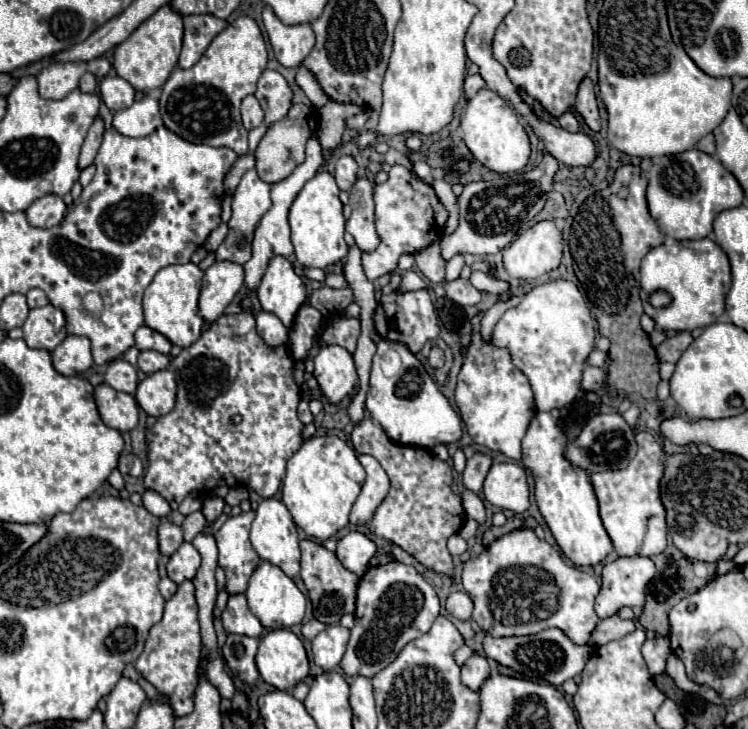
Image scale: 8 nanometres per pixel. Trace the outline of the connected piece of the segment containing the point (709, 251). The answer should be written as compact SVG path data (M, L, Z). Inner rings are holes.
M709 237L699 241L665 241L653 247L641 261L641 303L645 313L665 331L693 331L721 319L725 295L731 287L729 259ZM663 291L669 303L653 307L649 297Z

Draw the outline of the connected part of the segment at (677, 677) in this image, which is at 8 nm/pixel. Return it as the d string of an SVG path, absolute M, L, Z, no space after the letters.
M673 653L667 659L667 673L673 677L673 681L677 683L679 689L683 689L687 693L699 693L701 691L701 685L699 683L693 683L691 679L687 679L685 667L683 667L681 659L677 659L677 655L673 655Z

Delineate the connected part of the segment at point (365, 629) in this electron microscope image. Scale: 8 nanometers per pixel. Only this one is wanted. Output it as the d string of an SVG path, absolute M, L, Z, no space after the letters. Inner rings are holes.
M385 563L367 569L367 573L359 579L355 627L351 629L351 639L339 667L345 675L363 675L371 679L393 663L409 641L429 631L433 619L439 615L439 609L441 605L435 589L415 571L415 567Z

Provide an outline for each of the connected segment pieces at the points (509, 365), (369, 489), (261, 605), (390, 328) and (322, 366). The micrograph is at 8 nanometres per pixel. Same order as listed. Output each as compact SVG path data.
M483 315L473 317L473 341L467 349L463 367L457 377L457 389L455 389L455 401L461 411L461 417L467 425L467 433L473 439L473 443L499 451L507 455L513 461L521 459L521 439L535 417L537 409L533 403L533 389L525 375L513 367L513 361L509 359L507 351L501 351L493 347L493 343L485 343L479 335L479 321Z
M359 455L359 463L363 465L367 479L363 483L363 489L351 509L349 523L351 525L365 525L371 521L375 509L381 505L389 491L389 477L385 469L379 465L379 461L371 455Z
M267 561L259 563L259 567L255 569L255 573L249 579L249 589L247 589L245 597L247 597L251 613L263 623L265 629L281 629L281 627L289 629L303 621L307 599L277 565L271 565Z
M393 273L389 283L381 289L381 301L375 309L375 329L385 341L397 341L409 347L411 353L419 353L425 341L437 341L439 337L439 325L435 321L435 311L433 303L429 297L429 289L419 289L419 291L401 291L399 289L401 275Z
M325 345L315 355L315 379L319 381L319 387L331 403L339 403L343 397L347 397L355 383L357 383L357 371L353 363L353 355L341 347L341 345Z

